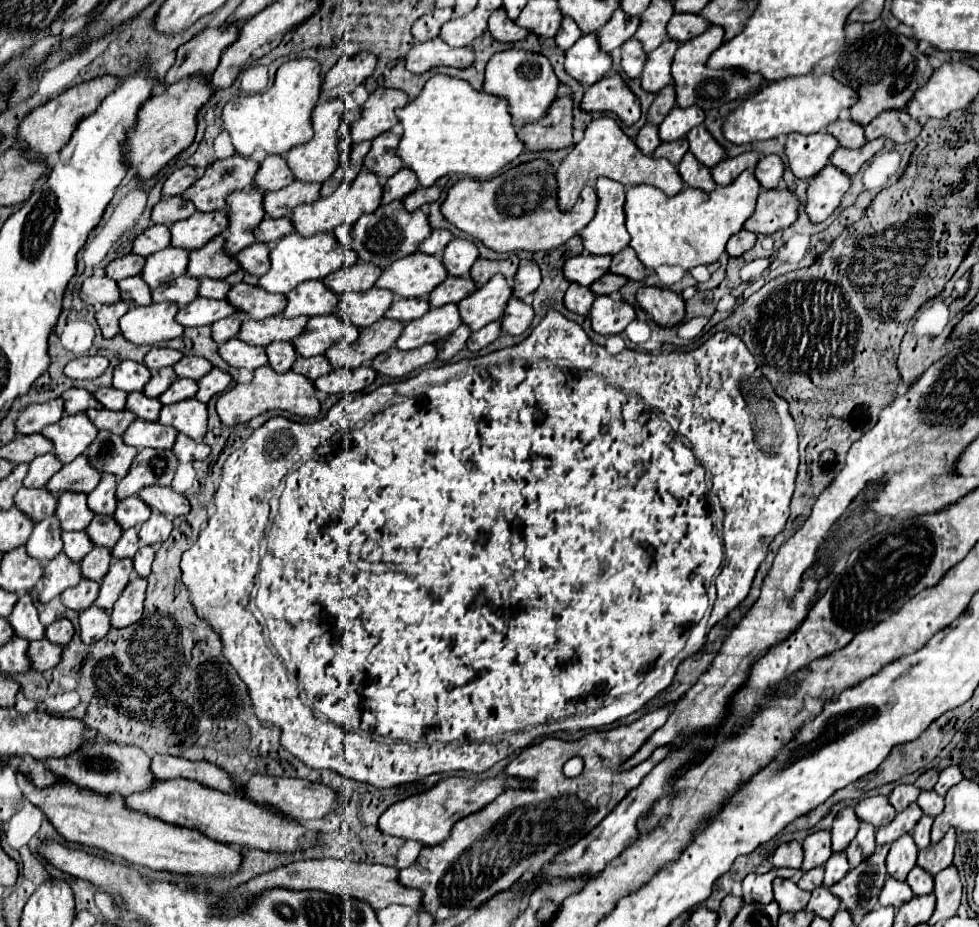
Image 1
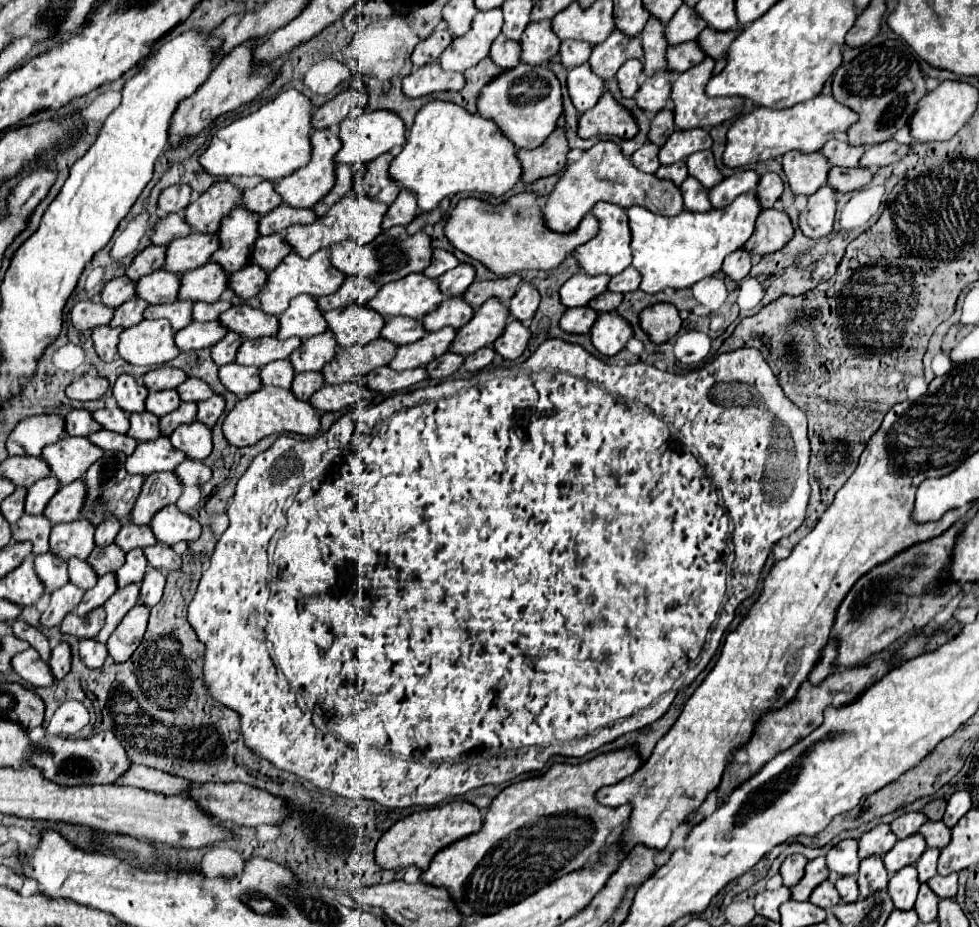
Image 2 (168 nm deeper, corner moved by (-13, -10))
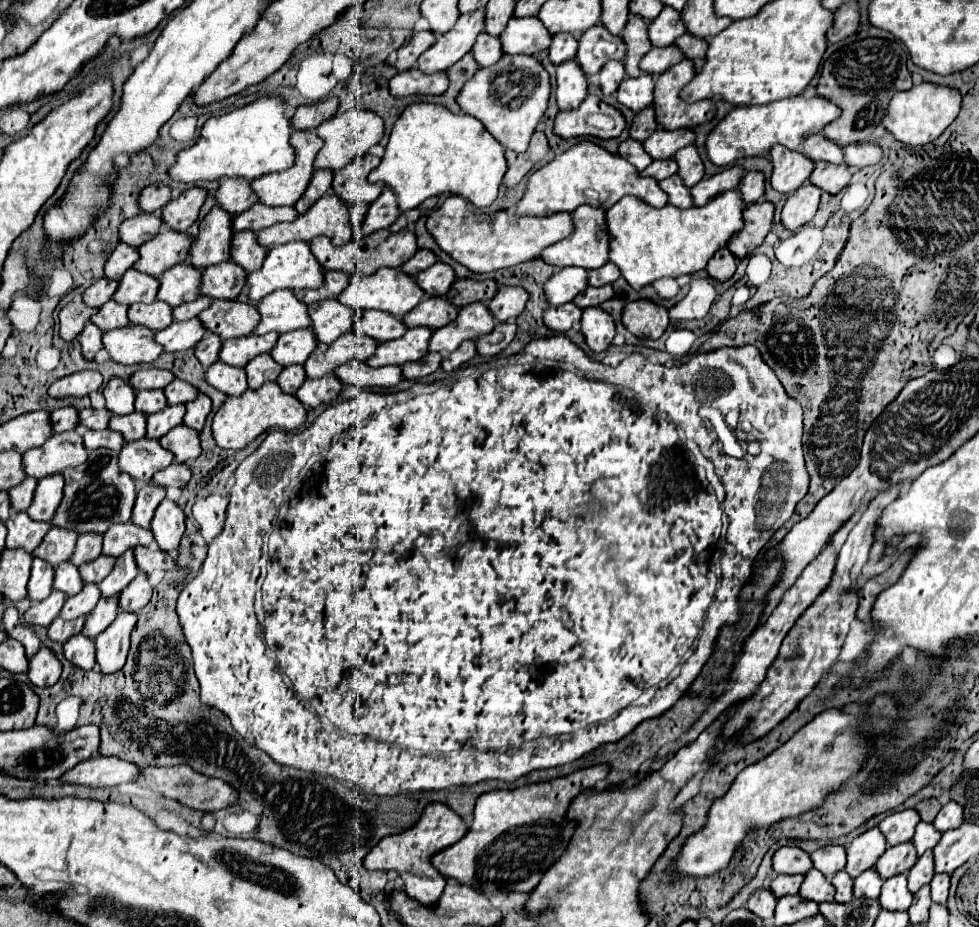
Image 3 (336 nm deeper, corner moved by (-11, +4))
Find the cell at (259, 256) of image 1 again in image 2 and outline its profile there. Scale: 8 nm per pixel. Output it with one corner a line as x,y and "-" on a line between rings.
247,264
243,270
237,270
229,276
227,288
241,300
249,300
259,294
259,290
261,290
261,286
265,286
265,282
267,282
267,274
261,274
261,270
257,270
257,266

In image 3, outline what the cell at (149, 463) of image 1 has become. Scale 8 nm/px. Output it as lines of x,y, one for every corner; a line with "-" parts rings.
153,480
145,482
139,492
137,492
137,500
135,500
135,508
133,508
133,518
131,522
149,528
151,518
155,508
159,506
159,502
165,498
165,488
159,488
159,484
155,484

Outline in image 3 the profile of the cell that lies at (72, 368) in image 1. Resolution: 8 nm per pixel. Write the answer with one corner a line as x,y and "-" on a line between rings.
81,370
81,372
73,372
73,374
63,376
57,382
53,382
49,388
49,394
53,398
87,396
87,394
99,390
101,382
103,382
103,376
97,370

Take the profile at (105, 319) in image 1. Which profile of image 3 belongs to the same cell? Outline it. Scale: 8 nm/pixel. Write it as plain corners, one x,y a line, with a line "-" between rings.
87,324
83,328
83,332
79,334
79,342
83,346
83,356
87,360
93,360
93,356
103,348
103,332
99,332
99,328
95,328
95,324

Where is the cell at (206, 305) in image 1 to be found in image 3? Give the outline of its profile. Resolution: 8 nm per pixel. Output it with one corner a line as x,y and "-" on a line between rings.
199,318
187,320
187,322
173,322
171,326
159,330
155,334
155,340
165,348
165,352
179,352
193,348
207,330
203,324
199,324

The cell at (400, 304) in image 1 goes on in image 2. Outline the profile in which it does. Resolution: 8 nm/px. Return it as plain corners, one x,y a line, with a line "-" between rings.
387,318
385,326
381,330
381,338
389,340
389,342
393,342
397,346
417,342
425,334
427,332
419,324
419,320
413,320
413,318

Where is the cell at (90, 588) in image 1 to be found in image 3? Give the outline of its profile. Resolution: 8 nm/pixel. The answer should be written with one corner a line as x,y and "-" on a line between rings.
59,616
49,626
49,638
51,640
57,640
57,642
65,642
65,640
69,640
71,636
75,636
75,634
79,634
83,630
85,620
87,620
87,616
79,616
75,620
63,620

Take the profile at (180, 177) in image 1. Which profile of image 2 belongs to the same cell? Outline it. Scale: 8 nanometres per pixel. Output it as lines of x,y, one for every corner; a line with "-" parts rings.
181,184
181,186
169,186
161,192
157,208
161,214
183,214
185,206
191,202
191,188

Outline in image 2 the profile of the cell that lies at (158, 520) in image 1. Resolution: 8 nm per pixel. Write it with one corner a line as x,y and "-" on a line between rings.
155,544
155,546
145,548
143,552
145,552
147,562
153,568
161,570
161,572
173,572
173,570
179,570
181,568
181,556
175,554
175,550
171,546

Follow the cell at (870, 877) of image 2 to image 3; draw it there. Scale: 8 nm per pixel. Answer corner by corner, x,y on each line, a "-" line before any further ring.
867,868
867,872
861,872
857,878
855,878
855,896
857,898
877,898
879,892
881,892
881,876
873,870
873,868

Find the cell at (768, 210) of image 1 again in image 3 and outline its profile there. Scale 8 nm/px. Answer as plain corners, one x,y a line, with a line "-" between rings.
759,200
749,208
745,208
743,212
745,228
739,230
729,240
729,248
737,258
749,256
757,246
763,244
765,236
773,228
773,214
775,214
775,204
767,200

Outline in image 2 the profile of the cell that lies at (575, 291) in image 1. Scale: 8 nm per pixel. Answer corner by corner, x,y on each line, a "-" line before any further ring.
579,306
579,308
567,310
563,314
563,318
559,320
559,326
561,326
561,330
565,330
569,334
589,334
595,318
597,318
597,314
593,314
593,310
589,310
587,306

